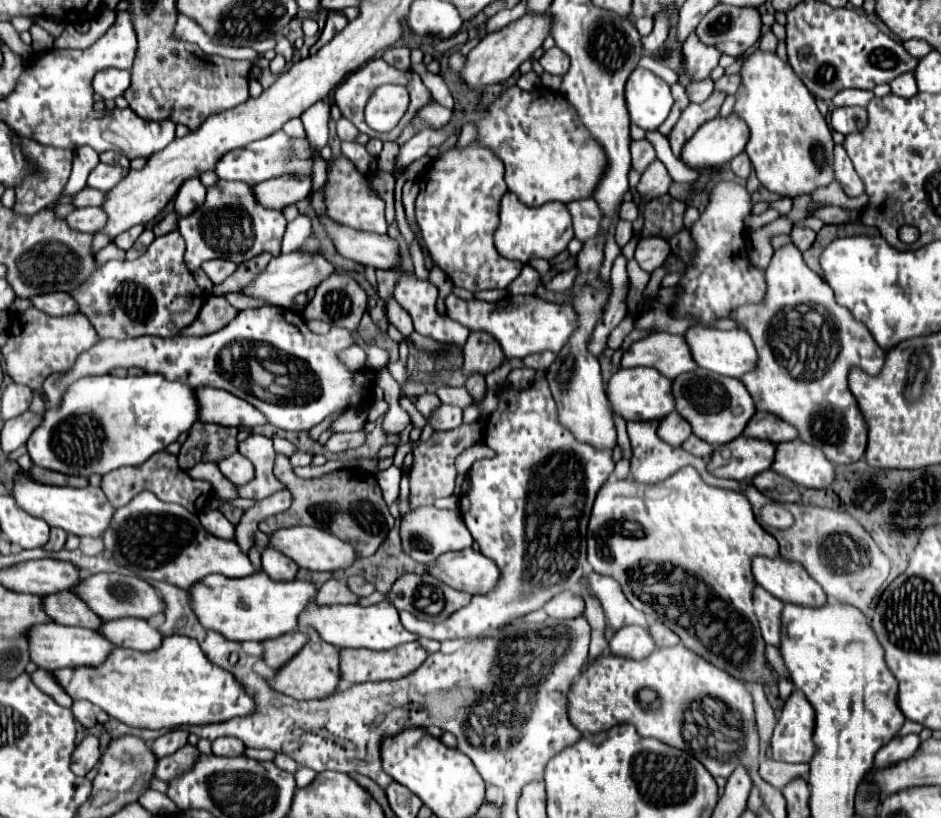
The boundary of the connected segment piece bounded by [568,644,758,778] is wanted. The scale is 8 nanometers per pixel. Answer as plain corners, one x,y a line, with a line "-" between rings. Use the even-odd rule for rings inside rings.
676,644
676,646
670,646
670,648
656,648
656,650
654,650
650,656
646,656
644,660
630,660
630,658
614,656
614,654
608,654
608,656
602,654
602,656
598,656
596,660
592,660
592,662
582,670
580,678
578,678
578,680
570,686
570,690
568,690
568,718
570,718
570,722
572,722
582,734
596,734
596,732
608,730
610,726
616,726
616,724
622,724
622,722
632,722
632,724
638,728
638,734
642,734
642,736
646,736
646,738
656,738
656,740
660,740
660,742
664,742
664,744
670,744
670,746
674,746
674,748
678,748
678,746
688,746
688,742
682,742
682,734
702,734
702,736
698,736
698,740
696,740
698,746
696,746
696,752
692,752
692,754
694,754
698,760
702,760
702,754
704,754
704,766
706,766
706,770
708,770
712,776
728,778
728,776
732,774
732,770
736,770
736,766
740,766
740,764
746,764
746,766
758,764
758,734
756,734
756,720
754,720
752,696
750,696
746,684
744,684
742,680
738,680
738,678
726,674
726,672
720,670
718,666
706,662
702,656
694,654
692,650
688,650
688,648
682,646
682,644
-
704,696
718,698
718,700
720,700
718,706
714,706
714,702
692,702
694,698
704,698

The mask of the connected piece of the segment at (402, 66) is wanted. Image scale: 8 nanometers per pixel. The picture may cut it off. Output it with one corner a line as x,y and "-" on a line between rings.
390,48
382,54
382,58
398,70
410,70
410,48

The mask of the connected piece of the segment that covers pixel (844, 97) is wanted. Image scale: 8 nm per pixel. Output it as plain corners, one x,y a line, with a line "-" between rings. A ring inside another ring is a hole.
842,90
832,98
832,104
836,108
842,108
842,106
866,106
872,96
874,94
868,92
868,90

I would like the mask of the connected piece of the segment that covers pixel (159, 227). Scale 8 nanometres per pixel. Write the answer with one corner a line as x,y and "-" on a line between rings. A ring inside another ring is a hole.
168,214
164,220
160,220
158,224
154,224
152,230
154,230
156,236
164,236
164,234
176,230
176,218
174,218
174,214

